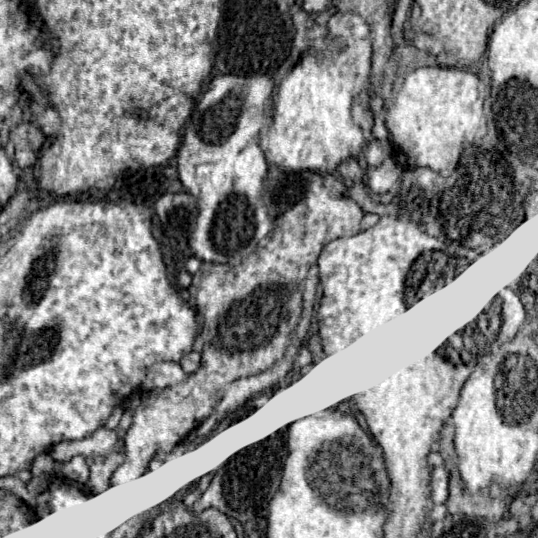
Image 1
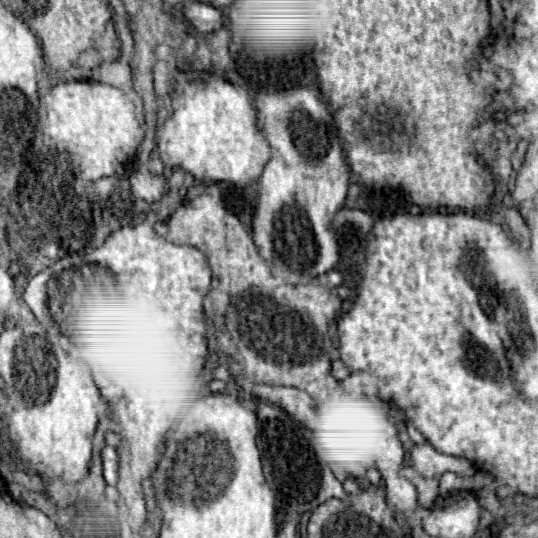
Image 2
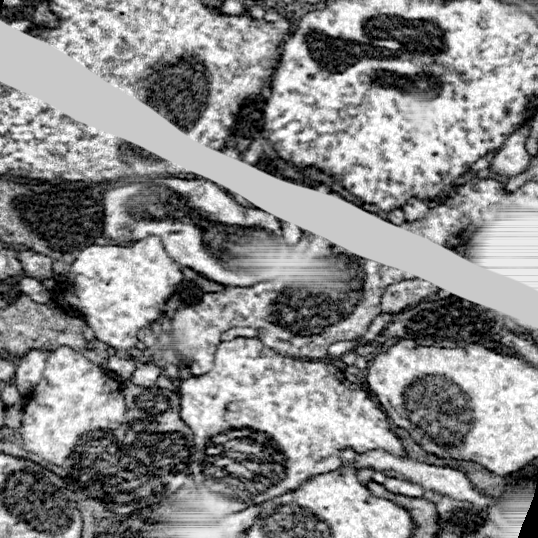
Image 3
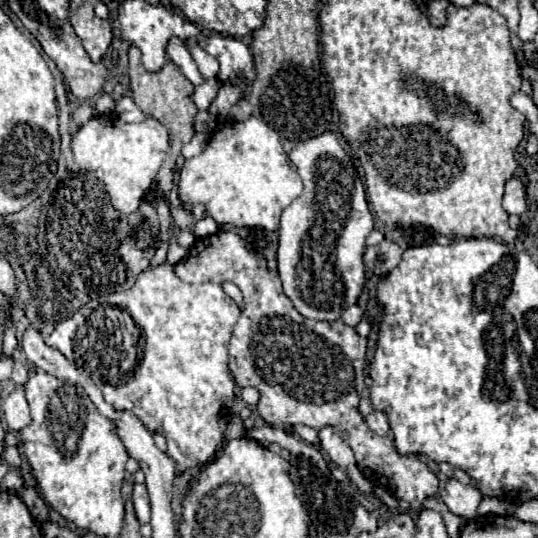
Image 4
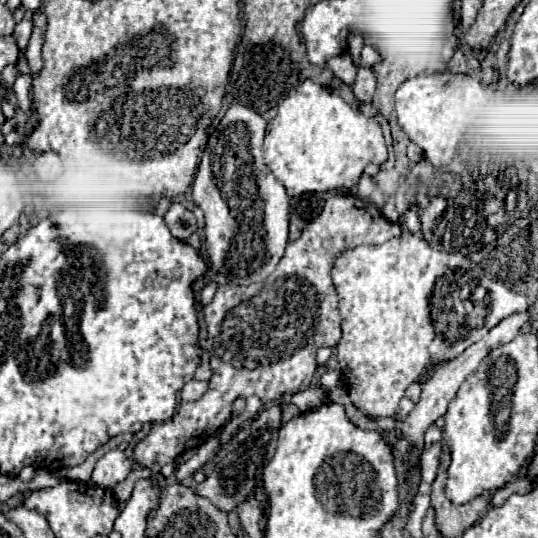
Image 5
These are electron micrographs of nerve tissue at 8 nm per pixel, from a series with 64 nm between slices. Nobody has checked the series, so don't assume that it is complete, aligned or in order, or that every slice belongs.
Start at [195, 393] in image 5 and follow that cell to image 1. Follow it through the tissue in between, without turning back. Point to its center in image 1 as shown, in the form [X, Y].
[165, 374]

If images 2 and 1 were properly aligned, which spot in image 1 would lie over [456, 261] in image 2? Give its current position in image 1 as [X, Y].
[72, 247]

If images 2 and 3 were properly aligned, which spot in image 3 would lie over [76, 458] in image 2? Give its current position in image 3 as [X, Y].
[388, 515]

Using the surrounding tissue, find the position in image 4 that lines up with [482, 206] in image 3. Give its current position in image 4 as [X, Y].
[407, 483]

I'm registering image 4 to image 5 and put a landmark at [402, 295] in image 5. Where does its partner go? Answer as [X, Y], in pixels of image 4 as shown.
[164, 334]

